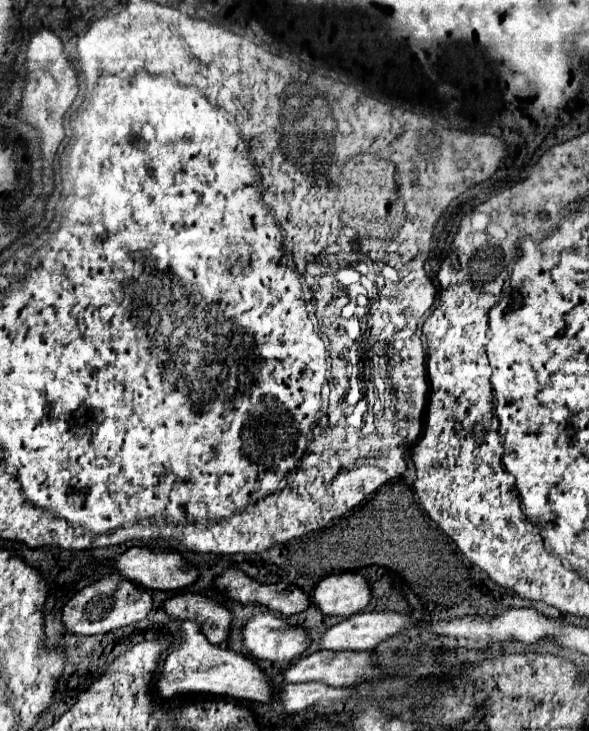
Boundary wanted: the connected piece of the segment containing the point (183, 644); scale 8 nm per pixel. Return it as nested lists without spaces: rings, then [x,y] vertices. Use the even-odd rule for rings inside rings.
[[[190,620],[180,624],[180,644],[162,662],[162,672],[154,688],[158,698],[166,702],[182,694],[212,694],[212,696],[228,696],[236,700],[256,700],[256,702],[272,700],[272,688],[268,676],[254,664],[252,658],[210,644],[208,640],[204,640],[200,626],[196,626]]]

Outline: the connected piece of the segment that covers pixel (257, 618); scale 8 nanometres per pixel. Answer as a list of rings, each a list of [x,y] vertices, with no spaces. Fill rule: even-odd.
[[[270,612],[254,614],[244,624],[242,642],[258,662],[292,662],[302,656],[310,644],[300,626],[290,626]]]

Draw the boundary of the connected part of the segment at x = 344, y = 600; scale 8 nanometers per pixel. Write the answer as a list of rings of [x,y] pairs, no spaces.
[[[358,572],[332,574],[314,586],[312,602],[328,618],[348,618],[368,606],[370,588]]]

